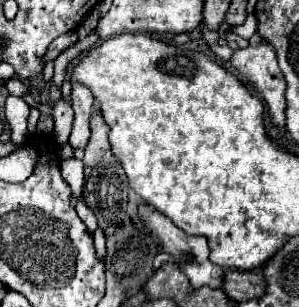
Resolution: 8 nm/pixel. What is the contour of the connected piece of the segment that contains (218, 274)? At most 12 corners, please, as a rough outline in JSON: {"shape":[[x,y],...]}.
{"shape":[[166,215],[140,217],[162,241],[192,287],[220,289],[222,267],[210,263],[206,237],[192,237]]}

